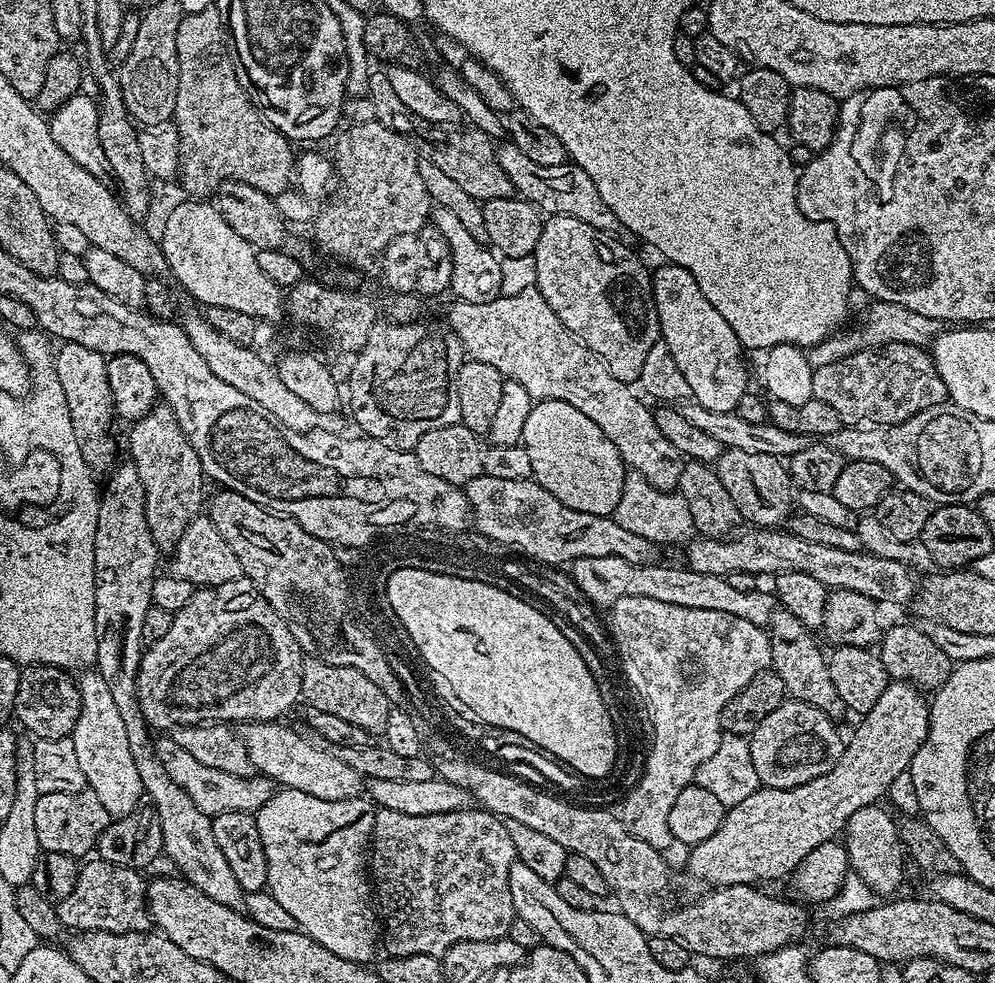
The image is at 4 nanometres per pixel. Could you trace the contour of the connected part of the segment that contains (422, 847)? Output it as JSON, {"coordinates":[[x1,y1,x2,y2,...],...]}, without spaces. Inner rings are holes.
{"coordinates":[[469,806,450,814,398,814,398,810,379,809,370,841,370,876,374,881,374,896,378,901,378,916,382,921,382,948,384,944,385,950,388,951,385,953,389,957,426,954,440,958,455,944,486,942,507,936,512,920,517,919,514,898,510,898,510,866,515,863,517,859,514,842,510,842,510,834,506,830,504,820,479,806]]}

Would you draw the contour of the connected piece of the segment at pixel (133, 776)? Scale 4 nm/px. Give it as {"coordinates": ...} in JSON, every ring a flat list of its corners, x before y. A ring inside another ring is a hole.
{"coordinates":[[81,671,78,687,80,713,71,737,78,762,82,766,84,783,94,790,94,794,98,794,109,817,125,816,140,807,144,787,138,774,138,766,134,762,134,754,130,754,130,742,126,742,126,726,122,723,122,714,118,714,118,706,110,694,110,686,106,686,106,678,102,678,99,672]]}

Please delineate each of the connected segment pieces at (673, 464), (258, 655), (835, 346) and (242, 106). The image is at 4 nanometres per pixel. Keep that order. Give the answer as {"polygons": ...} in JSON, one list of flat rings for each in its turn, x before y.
{"polygons":[[[534,287,522,290,522,294,509,296,498,295,490,302,477,304,456,300,448,308,446,323,460,339,460,345,471,359,486,362,486,366,494,366,494,370,502,373,505,380,518,382,518,386,525,388,526,394,530,394,533,401,561,400,574,406,574,410,582,410,582,414,586,414,586,418,590,418,590,422,594,422,598,430,602,430,602,434,614,442,618,454,629,469,642,474,650,486,663,492,671,492,677,487,682,467,680,451,670,446,666,438,662,438,662,430,658,430,653,409,648,409,643,404,645,401,639,395,636,397,629,385,614,378,608,367,575,334,569,332,558,314,550,310,546,298,542,298,538,289]],[[241,578,234,582,200,586,193,591,190,602,186,602,186,606,182,606,182,610,174,613,173,625,170,630,161,639,143,649,140,657,140,669,136,675,136,700,140,703,145,722,152,730,157,730,156,728,171,730,181,726,204,726,209,722,236,722,232,720,240,720,239,722,270,720,276,722,284,718,284,715,295,706,296,700,298,704,301,699,300,687,302,686,304,662,305,657,300,651,294,634,290,634,288,623,275,612,270,606,270,602,266,602,266,598,256,589,252,580]],[[878,300,873,301,870,306,858,326,853,329,851,326,845,327,807,349,805,353,807,365,813,371,816,371,818,366,830,366,831,363,838,362,850,354,861,352,864,349,877,348,880,345,908,344,927,347,939,336,942,330,941,321,927,318,925,315,918,314,914,310,907,310,904,306,899,306,897,303]],[[216,7,189,12,182,18,178,26,178,62,180,69,174,119,180,139,178,180,179,183,184,183,184,188,188,191,185,193,196,198,208,198,225,180,237,180,262,190,267,196,280,198,280,195,294,184,293,145,287,136,283,136,264,119,264,115,256,109,252,99,246,94,246,90,242,90,234,70,224,19]]]}

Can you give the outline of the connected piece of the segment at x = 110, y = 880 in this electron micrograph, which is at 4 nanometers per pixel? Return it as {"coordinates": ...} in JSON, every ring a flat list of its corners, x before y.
{"coordinates":[[99,858,92,859,80,864,78,882,74,882,74,890,70,890,70,895,62,898,62,902,56,905,61,925,76,932,126,934,149,931,153,923,148,912,145,877,140,877,143,875,137,869,114,866]]}

